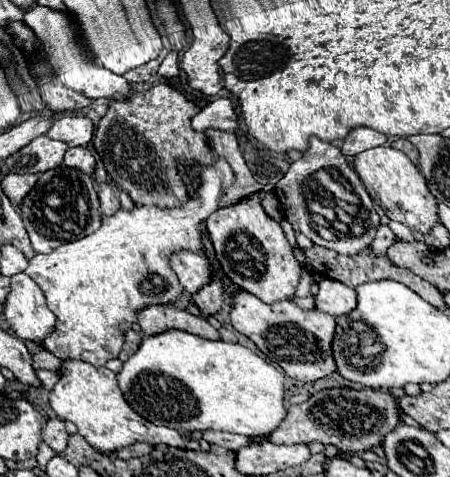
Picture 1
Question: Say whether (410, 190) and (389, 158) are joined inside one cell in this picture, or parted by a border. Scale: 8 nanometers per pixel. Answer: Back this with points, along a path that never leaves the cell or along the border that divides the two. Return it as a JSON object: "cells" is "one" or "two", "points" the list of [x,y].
{"cells":"one","points":[[413,187]]}

